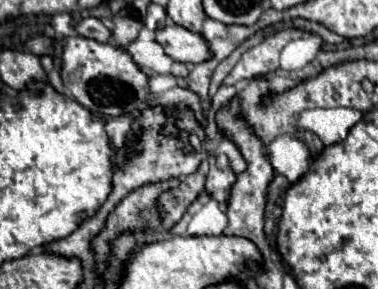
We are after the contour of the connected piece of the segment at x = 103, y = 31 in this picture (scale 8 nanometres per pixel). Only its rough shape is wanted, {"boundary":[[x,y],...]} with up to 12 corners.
{"boundary":[[84,18],[76,26],[80,36],[108,42],[112,36],[98,18]]}

